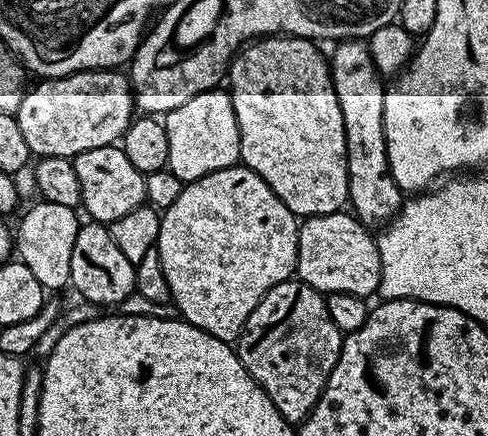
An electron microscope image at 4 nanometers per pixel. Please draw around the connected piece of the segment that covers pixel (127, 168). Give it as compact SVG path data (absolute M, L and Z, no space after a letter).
M118 145L97 147L93 151L78 153L73 158L77 180L81 183L82 212L90 220L100 223L110 223L121 219L121 215L129 215L138 205L147 201L145 183L147 178L144 173L137 171L133 163L125 156L125 151Z

